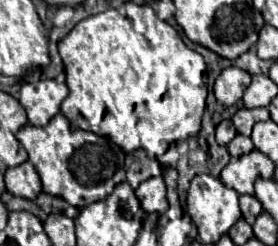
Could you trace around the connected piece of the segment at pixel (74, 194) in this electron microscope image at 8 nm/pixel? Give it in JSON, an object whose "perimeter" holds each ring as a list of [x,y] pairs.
{"perimeter":[[[56,114],[46,126],[22,126],[16,132],[18,142],[26,148],[30,162],[42,180],[42,190],[52,196],[64,198],[74,208],[84,208],[112,194],[114,186],[126,180],[124,150],[110,138],[86,130],[70,130],[70,122]]]}

